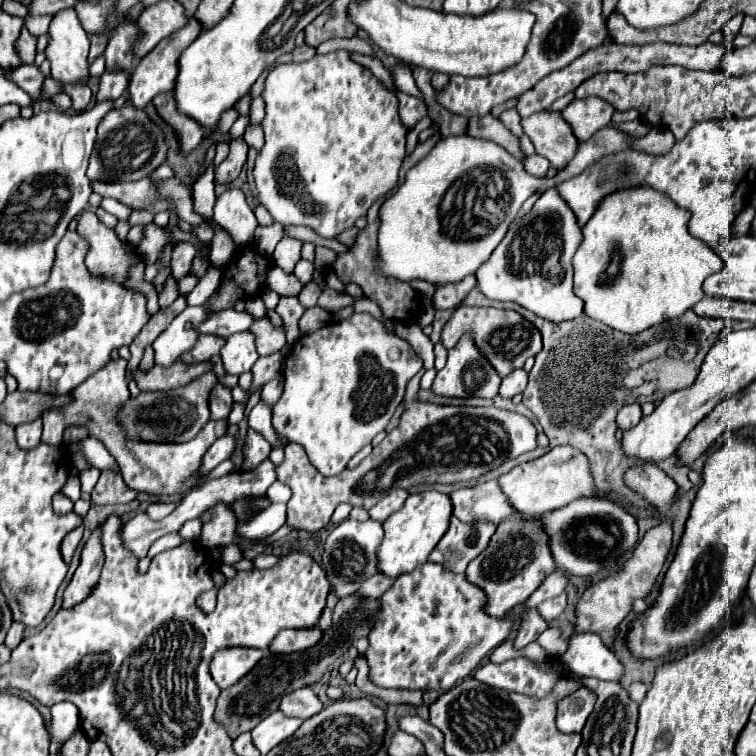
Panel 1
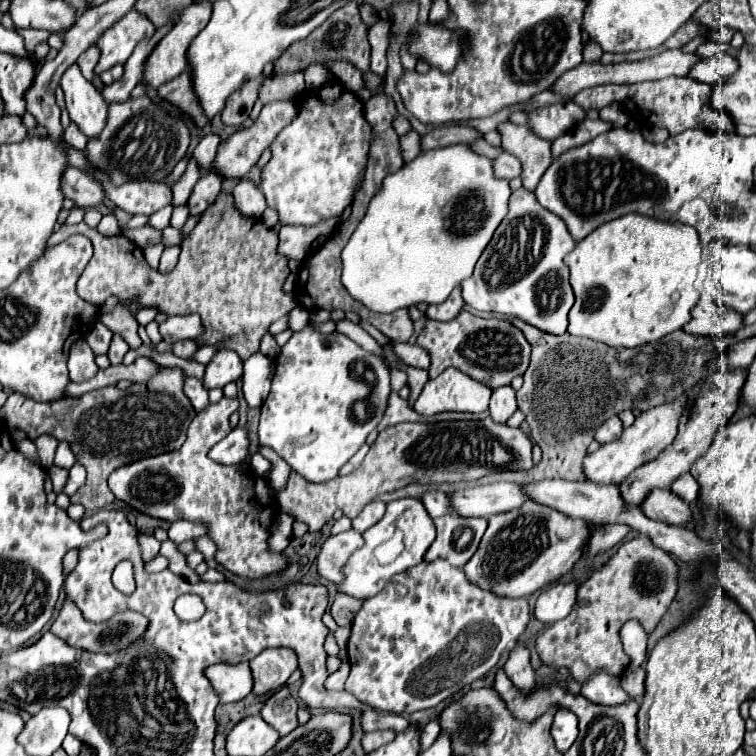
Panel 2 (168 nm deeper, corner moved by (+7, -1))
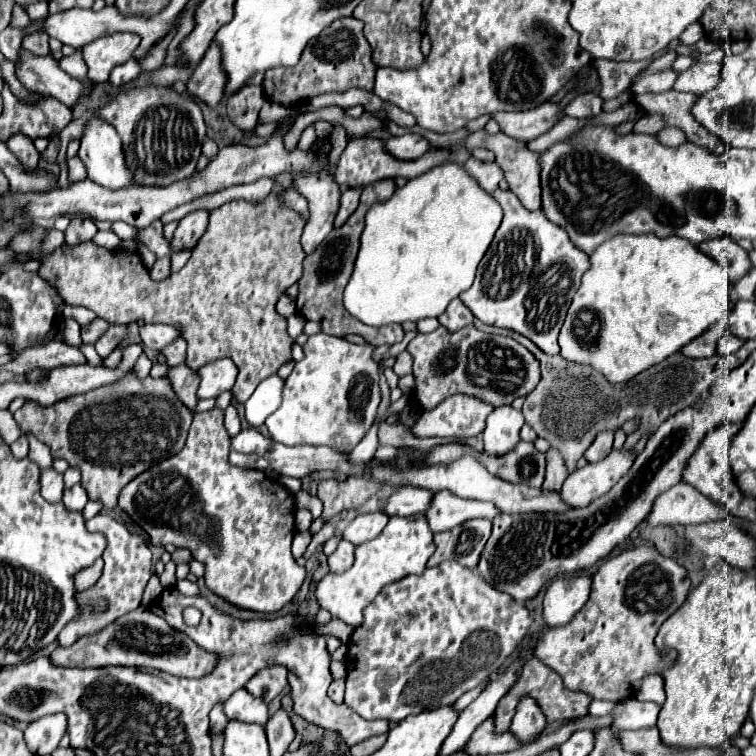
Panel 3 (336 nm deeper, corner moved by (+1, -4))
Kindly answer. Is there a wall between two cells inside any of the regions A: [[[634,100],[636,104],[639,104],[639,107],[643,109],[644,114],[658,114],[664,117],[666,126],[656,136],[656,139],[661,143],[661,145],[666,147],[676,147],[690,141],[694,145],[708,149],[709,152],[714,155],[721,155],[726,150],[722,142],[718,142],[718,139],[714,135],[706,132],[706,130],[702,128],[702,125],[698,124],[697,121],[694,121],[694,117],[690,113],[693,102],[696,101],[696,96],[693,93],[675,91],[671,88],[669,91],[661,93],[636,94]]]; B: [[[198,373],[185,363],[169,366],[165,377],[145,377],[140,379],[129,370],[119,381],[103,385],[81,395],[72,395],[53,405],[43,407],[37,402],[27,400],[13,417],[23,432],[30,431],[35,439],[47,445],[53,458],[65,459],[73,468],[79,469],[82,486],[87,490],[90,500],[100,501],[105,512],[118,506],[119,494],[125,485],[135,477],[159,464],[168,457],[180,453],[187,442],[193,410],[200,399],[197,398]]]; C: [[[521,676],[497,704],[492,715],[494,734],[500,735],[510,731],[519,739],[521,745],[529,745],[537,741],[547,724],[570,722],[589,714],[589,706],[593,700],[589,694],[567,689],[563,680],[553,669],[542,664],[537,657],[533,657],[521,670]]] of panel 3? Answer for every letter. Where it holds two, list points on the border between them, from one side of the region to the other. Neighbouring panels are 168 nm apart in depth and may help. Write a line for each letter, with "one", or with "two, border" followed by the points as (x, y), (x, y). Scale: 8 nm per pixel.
A: two, border (666, 126), (676, 126), (688, 140)
B: two, border (166, 375), (173, 393), (183, 404), (192, 410)
C: two, border (548, 723), (535, 703), (529, 698), (523, 698), (516, 705), (509, 729)

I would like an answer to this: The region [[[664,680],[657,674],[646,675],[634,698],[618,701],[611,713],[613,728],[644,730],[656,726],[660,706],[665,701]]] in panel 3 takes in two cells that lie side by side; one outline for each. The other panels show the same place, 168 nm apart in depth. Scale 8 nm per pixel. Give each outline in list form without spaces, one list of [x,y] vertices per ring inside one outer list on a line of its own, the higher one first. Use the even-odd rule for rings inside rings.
[[[657,674],[646,675],[634,698],[638,699],[638,701],[653,702],[662,706],[666,698],[662,676]]]
[[[632,698],[618,701],[611,713],[613,728],[624,730],[644,730],[656,726],[660,706],[653,702],[642,702]]]

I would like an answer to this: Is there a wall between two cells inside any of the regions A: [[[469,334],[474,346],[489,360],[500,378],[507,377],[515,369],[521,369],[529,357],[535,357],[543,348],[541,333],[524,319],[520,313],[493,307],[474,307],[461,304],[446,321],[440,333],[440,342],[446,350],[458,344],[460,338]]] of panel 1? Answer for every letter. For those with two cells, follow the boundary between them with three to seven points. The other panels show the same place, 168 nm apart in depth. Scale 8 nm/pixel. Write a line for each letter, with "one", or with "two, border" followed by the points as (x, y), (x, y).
A: one

